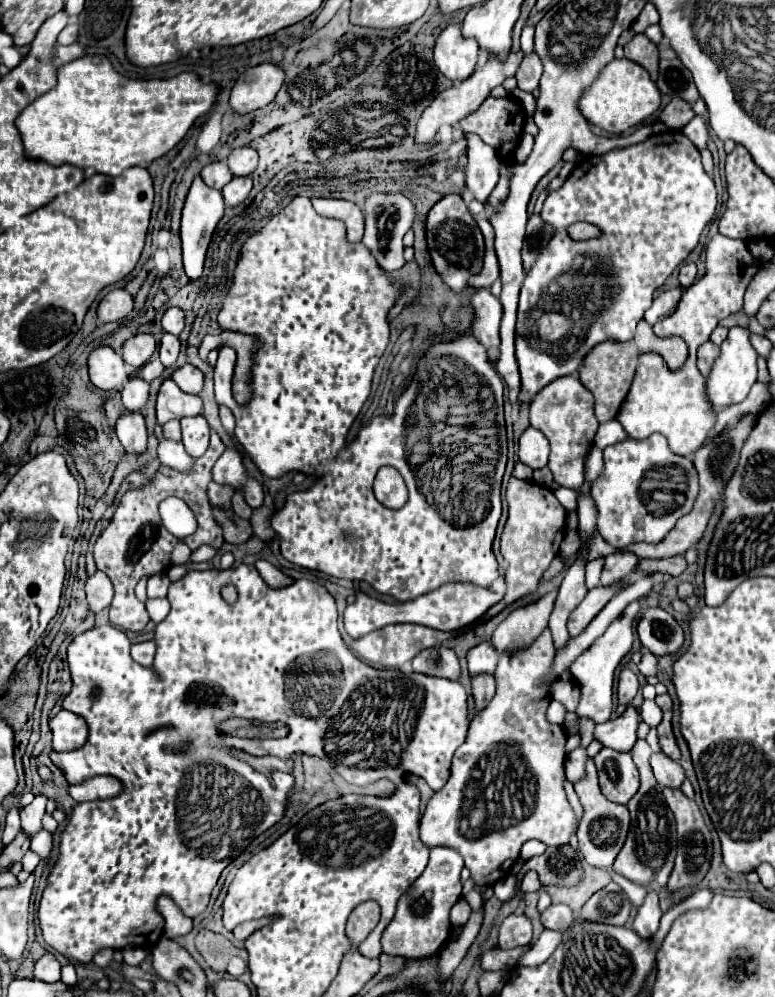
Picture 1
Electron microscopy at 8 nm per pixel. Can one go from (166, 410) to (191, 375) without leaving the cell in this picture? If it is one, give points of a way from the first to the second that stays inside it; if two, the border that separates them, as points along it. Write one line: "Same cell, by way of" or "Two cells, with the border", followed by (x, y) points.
Two cells, with the border (171, 379), (173, 379), (179, 385), (179, 388), (181, 388), (183, 392), (187, 392), (187, 394), (200, 395)

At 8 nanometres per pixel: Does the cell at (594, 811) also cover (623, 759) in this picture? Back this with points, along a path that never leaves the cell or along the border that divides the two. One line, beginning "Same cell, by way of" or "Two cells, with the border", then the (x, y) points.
Two cells, with the border (593, 759), (593, 762), (595, 763), (598, 772), (597, 783), (600, 786), (600, 791), (609, 800), (612, 800), (613, 802), (619, 804), (627, 805)

